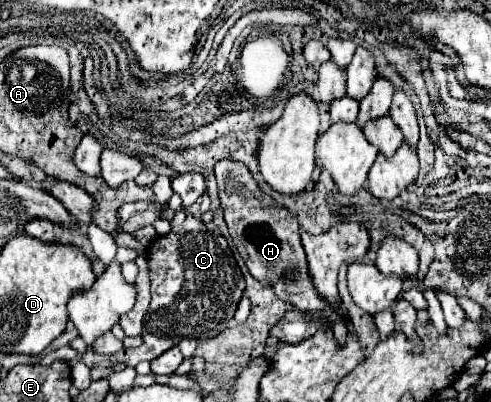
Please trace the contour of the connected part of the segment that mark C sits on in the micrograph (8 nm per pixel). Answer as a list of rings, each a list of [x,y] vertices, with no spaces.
[[[180,208],[174,214],[170,226],[172,226],[170,234],[156,238],[148,248],[152,302],[144,316],[142,346],[124,348],[118,354],[110,356],[96,354],[92,350],[80,356],[69,346],[64,346],[41,358],[39,363],[42,366],[49,366],[55,360],[64,359],[70,367],[73,367],[80,361],[90,368],[92,380],[100,380],[108,378],[114,372],[114,364],[118,362],[136,366],[144,360],[158,358],[160,354],[176,346],[182,338],[194,338],[194,340],[214,338],[228,326],[242,298],[246,282],[226,238],[208,230],[202,220],[194,218],[184,208]]]

